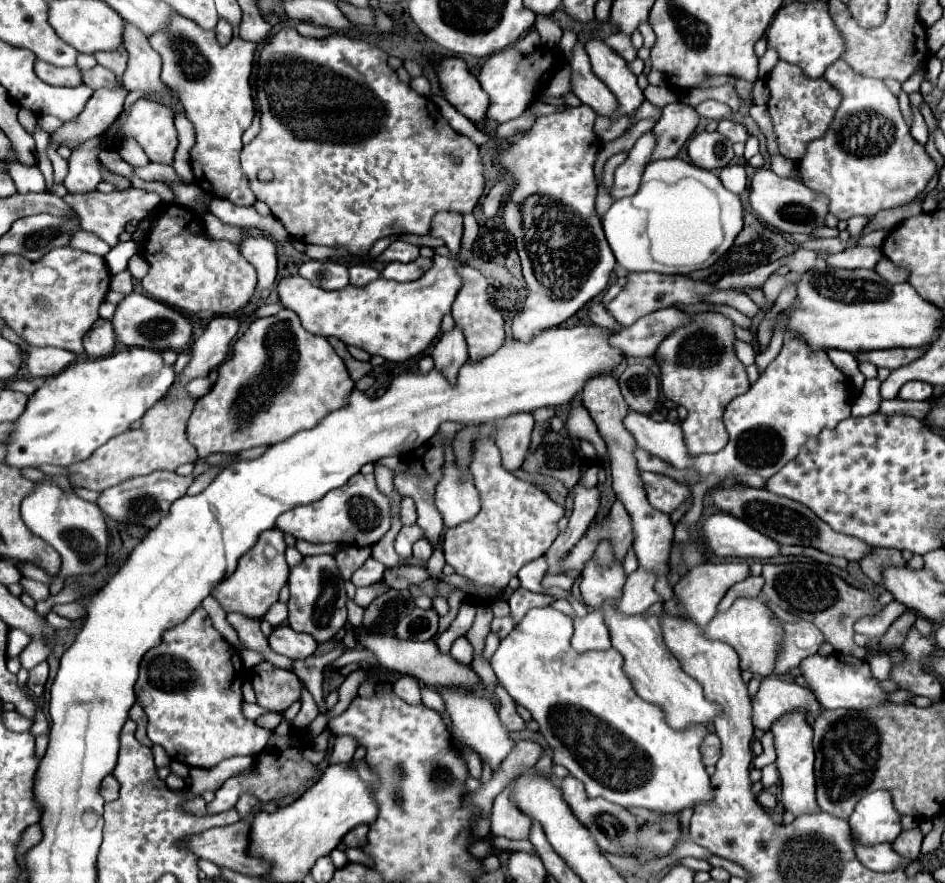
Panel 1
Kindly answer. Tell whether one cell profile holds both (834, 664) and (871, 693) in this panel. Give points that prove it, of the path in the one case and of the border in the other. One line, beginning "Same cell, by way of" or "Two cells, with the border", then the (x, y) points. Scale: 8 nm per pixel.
Same cell, by way of (844, 685)

